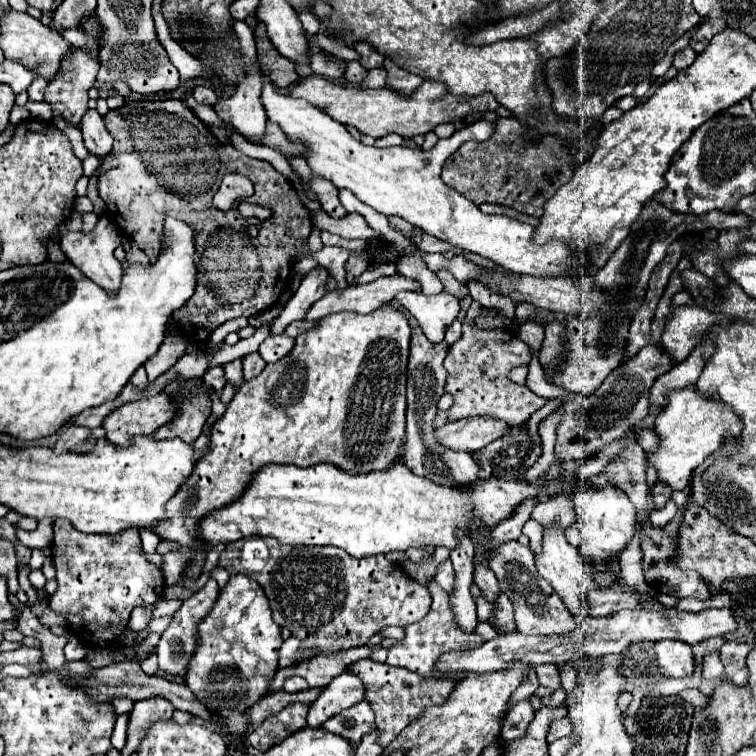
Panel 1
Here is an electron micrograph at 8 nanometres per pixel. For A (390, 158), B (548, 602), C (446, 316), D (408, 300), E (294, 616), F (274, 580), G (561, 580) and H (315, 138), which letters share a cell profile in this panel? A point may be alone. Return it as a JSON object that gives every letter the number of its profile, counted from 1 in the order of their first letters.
{"A":1,"B":2,"C":3,"D":3,"E":4,"F":4,"G":5,"H":1}

